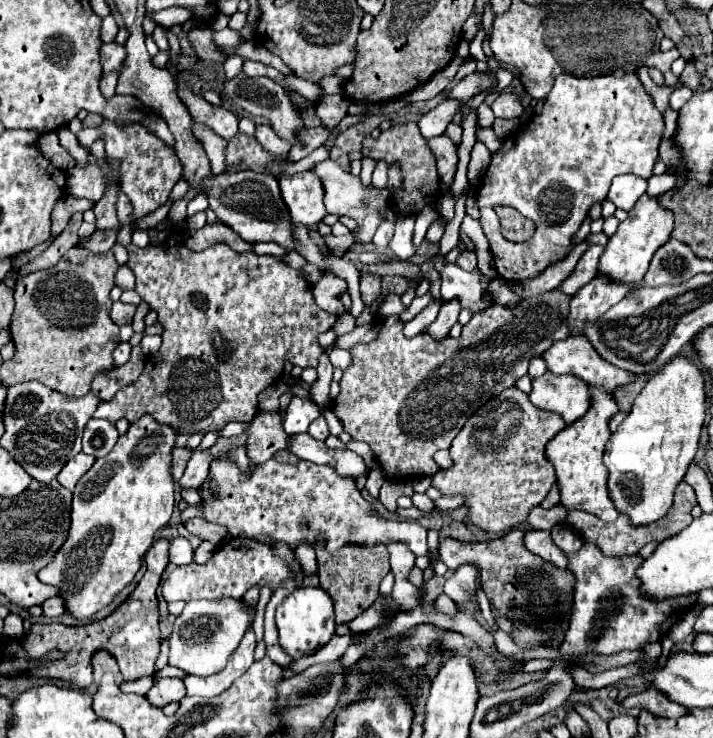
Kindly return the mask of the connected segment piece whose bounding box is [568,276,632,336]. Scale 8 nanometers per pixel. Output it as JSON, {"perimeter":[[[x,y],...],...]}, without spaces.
{"perimeter":[[[598,276],[588,282],[580,292],[576,292],[570,302],[568,314],[568,332],[570,336],[584,334],[586,322],[596,322],[610,306],[618,304],[632,286],[628,284],[612,284],[610,280]]]}

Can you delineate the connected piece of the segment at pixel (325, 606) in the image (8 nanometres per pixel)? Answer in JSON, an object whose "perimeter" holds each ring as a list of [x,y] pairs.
{"perimeter":[[[298,588],[276,608],[276,626],[280,632],[280,646],[294,660],[314,654],[326,646],[334,636],[334,608],[332,598],[322,588]]]}

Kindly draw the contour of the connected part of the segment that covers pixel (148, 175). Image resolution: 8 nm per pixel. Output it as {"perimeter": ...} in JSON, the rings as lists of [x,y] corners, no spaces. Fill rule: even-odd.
{"perimeter":[[[104,124],[104,128],[84,128],[78,132],[78,142],[84,148],[90,148],[92,138],[104,138],[106,142],[106,154],[110,158],[122,158],[120,170],[122,170],[122,182],[120,182],[120,190],[132,200],[132,216],[134,220],[140,220],[148,214],[152,214],[158,208],[158,202],[154,202],[154,198],[160,198],[160,206],[166,204],[168,194],[172,192],[174,184],[180,180],[180,172],[182,172],[182,164],[180,160],[174,156],[174,148],[170,148],[168,144],[164,144],[162,140],[158,140],[154,134],[150,134],[144,126],[126,126],[126,128],[116,128]]]}

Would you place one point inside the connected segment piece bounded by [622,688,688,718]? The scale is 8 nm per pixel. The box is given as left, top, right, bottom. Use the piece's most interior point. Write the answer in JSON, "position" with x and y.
{"position":[650,700]}

